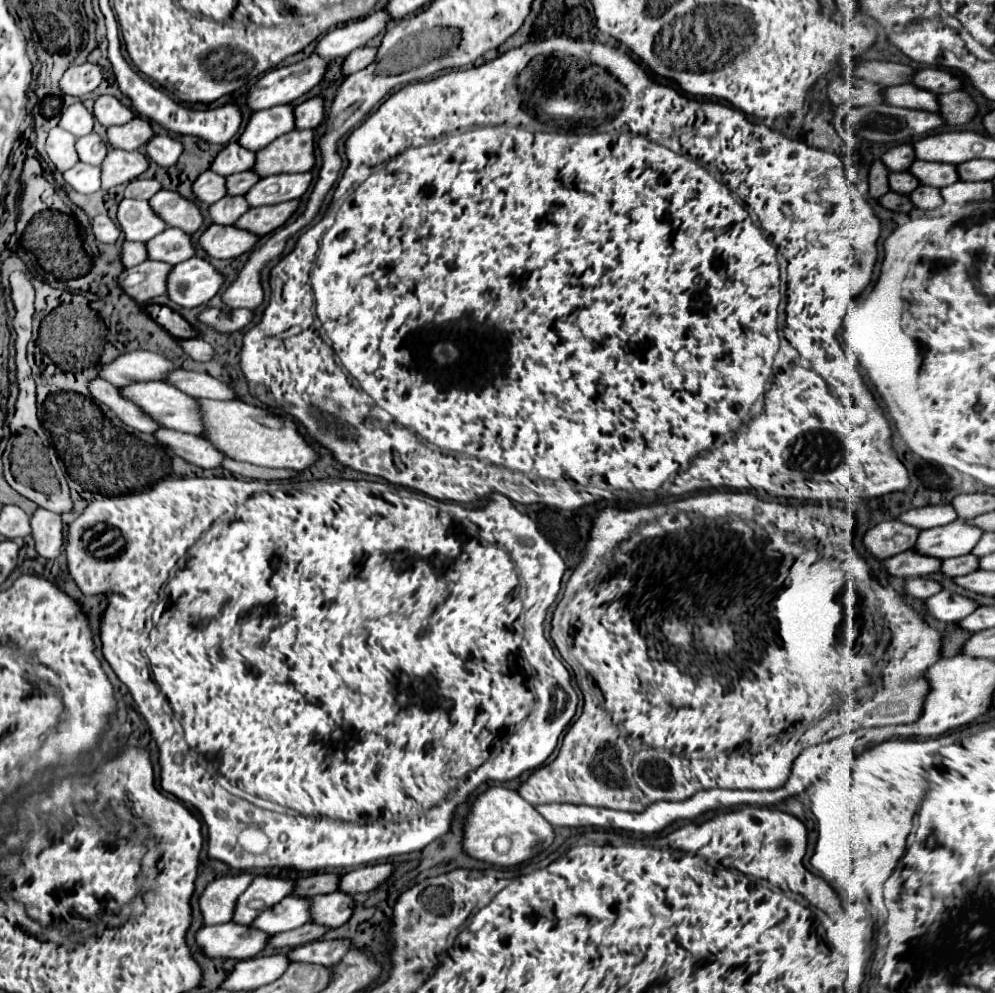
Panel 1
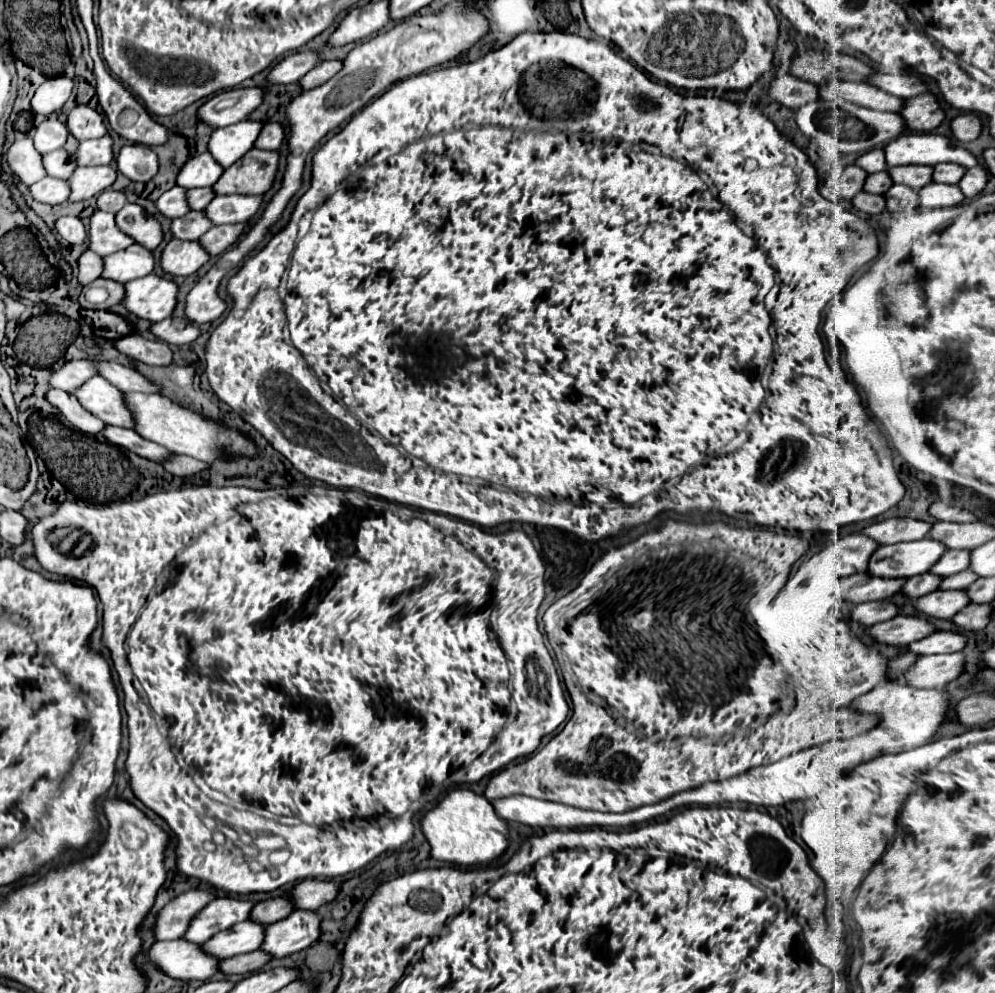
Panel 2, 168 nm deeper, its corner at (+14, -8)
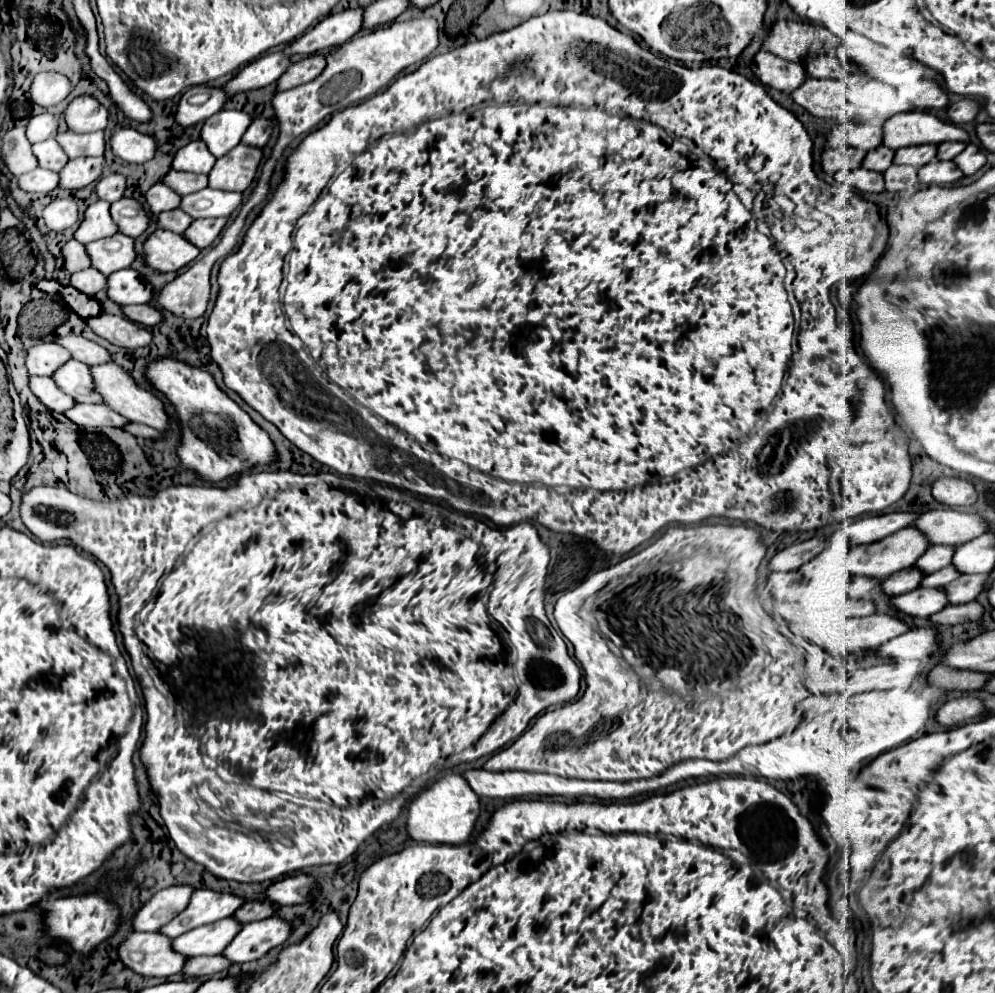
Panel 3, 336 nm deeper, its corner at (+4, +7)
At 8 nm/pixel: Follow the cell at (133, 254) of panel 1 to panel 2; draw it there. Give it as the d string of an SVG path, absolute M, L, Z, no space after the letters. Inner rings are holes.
M84 251L78 259L80 265L80 273L78 273L78 281L82 285L92 283L94 279L98 279L102 275L102 257L94 255L92 251Z

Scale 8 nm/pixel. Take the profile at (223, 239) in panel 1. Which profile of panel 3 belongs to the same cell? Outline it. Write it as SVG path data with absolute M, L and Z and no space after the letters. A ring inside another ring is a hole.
M154 230L144 242L144 264L158 272L180 270L198 254L200 250L188 244L184 236L168 230Z

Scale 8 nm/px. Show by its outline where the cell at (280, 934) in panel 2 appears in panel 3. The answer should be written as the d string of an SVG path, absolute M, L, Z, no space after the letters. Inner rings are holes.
M266 918L258 922L244 924L244 928L236 934L236 940L224 948L222 956L232 964L242 964L250 960L258 960L268 954L270 948L280 946L290 936L290 924L280 918Z

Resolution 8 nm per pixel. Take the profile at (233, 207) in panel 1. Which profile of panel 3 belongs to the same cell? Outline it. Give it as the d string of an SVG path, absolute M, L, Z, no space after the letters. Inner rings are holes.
M180 208L162 212L162 214L158 214L158 218L156 218L156 224L158 224L160 228L170 230L170 232L176 232L176 234L182 234L182 232L188 228L190 222L192 222L192 218L190 218L186 212L182 212Z

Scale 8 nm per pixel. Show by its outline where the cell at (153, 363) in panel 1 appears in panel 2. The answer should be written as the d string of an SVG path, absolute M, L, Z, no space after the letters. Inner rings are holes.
M92 359L84 361L66 361L62 367L54 369L54 375L50 377L50 387L58 387L64 391L74 391L74 387L82 387L86 379L92 379L98 375L98 363Z

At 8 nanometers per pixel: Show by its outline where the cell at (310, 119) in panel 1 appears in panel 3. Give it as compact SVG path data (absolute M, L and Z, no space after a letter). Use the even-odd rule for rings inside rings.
M266 118L252 120L252 124L244 132L244 140L240 140L240 144L248 144L248 146L256 146L256 148L266 146L266 142L272 134L272 126L274 126L274 122L266 120Z

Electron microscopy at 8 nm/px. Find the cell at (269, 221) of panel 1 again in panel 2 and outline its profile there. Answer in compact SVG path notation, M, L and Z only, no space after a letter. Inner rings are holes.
M236 223L236 225L214 225L208 233L204 233L200 237L200 243L206 247L206 251L214 257L222 255L226 249L230 249L240 235L244 233L244 229L248 227L248 223Z

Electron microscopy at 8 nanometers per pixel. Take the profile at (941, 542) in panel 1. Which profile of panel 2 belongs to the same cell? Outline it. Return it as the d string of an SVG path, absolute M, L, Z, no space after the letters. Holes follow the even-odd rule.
M930 537L884 545L870 557L868 571L876 577L914 577L930 571L934 563L946 553L944 543L938 543Z

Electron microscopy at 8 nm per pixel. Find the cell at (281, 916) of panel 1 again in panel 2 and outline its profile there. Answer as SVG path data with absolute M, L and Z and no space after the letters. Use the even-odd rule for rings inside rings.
M246 919L234 927L228 927L226 931L220 931L212 939L208 939L202 945L202 949L212 953L218 959L228 959L240 953L248 953L262 945L264 929L266 927L262 927L260 923L250 923L250 919Z

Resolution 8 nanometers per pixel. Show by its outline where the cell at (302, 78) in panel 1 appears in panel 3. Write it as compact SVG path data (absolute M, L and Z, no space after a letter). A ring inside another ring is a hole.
M194 86L186 90L178 102L174 122L182 128L204 122L208 116L222 110L228 94L222 88L208 88L208 86Z

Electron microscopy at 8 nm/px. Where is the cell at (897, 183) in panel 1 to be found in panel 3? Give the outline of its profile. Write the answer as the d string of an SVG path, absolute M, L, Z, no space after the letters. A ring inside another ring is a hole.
M878 146L874 150L870 150L862 162L864 168L868 170L876 170L876 172L884 172L890 164L892 164L892 158L894 158L894 152L886 146Z

